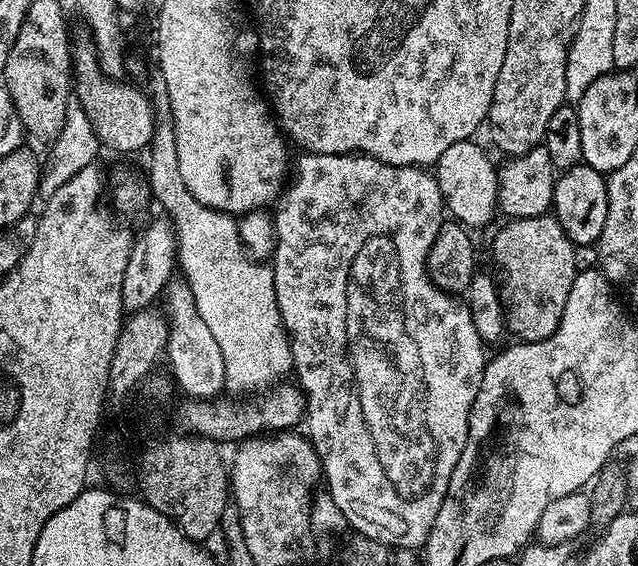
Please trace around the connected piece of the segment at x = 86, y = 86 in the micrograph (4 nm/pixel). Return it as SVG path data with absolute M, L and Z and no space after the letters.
M75 42L72 47L72 65L76 82L76 103L87 115L101 146L107 151L142 151L149 148L156 118L147 96L125 81L117 81L102 72L93 42Z

